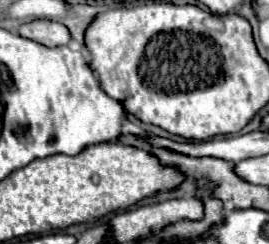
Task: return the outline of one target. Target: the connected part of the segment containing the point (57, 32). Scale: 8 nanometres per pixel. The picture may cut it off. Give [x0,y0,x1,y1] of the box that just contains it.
[19,20,71,46]

